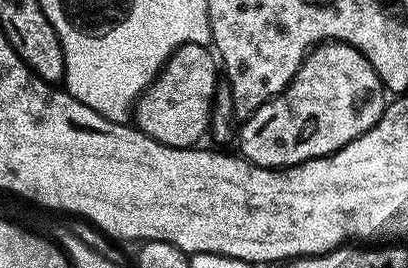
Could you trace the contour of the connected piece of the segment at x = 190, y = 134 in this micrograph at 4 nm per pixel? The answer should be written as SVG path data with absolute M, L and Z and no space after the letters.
M186 44L179 46L144 95L134 107L134 125L146 136L174 148L192 148L200 137L209 133L212 101L218 77L218 58L208 46Z

